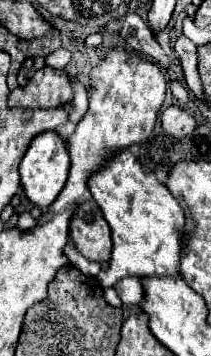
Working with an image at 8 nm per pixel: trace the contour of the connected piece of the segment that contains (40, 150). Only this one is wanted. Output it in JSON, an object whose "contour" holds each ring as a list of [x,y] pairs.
{"contour":[[[55,131],[39,133],[31,141],[31,145],[29,145],[29,149],[19,165],[21,187],[25,191],[25,197],[33,205],[47,209],[57,199],[59,191],[63,189],[63,185],[67,181],[67,173],[69,173],[69,151],[67,151],[67,143],[63,141],[63,137],[59,137]]]}

